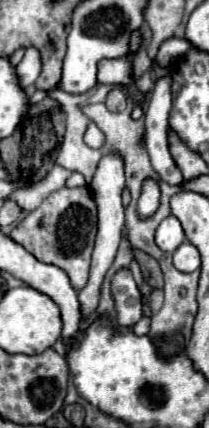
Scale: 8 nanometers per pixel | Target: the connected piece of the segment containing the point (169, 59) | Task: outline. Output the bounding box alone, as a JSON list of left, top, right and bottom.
[157,39,189,67]

